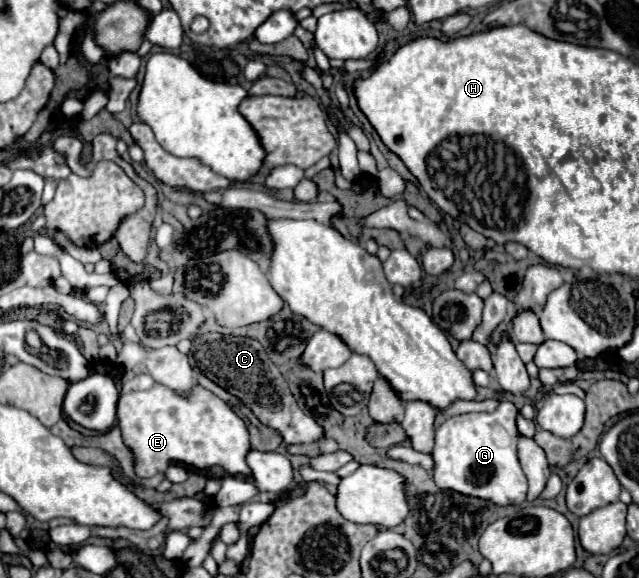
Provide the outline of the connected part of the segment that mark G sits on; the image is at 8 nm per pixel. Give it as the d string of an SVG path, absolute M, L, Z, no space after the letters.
M502 401L494 413L464 413L450 417L436 431L434 481L440 489L452 489L466 497L492 501L494 505L520 505L526 501L528 479L520 469L516 441L518 409L510 401Z

